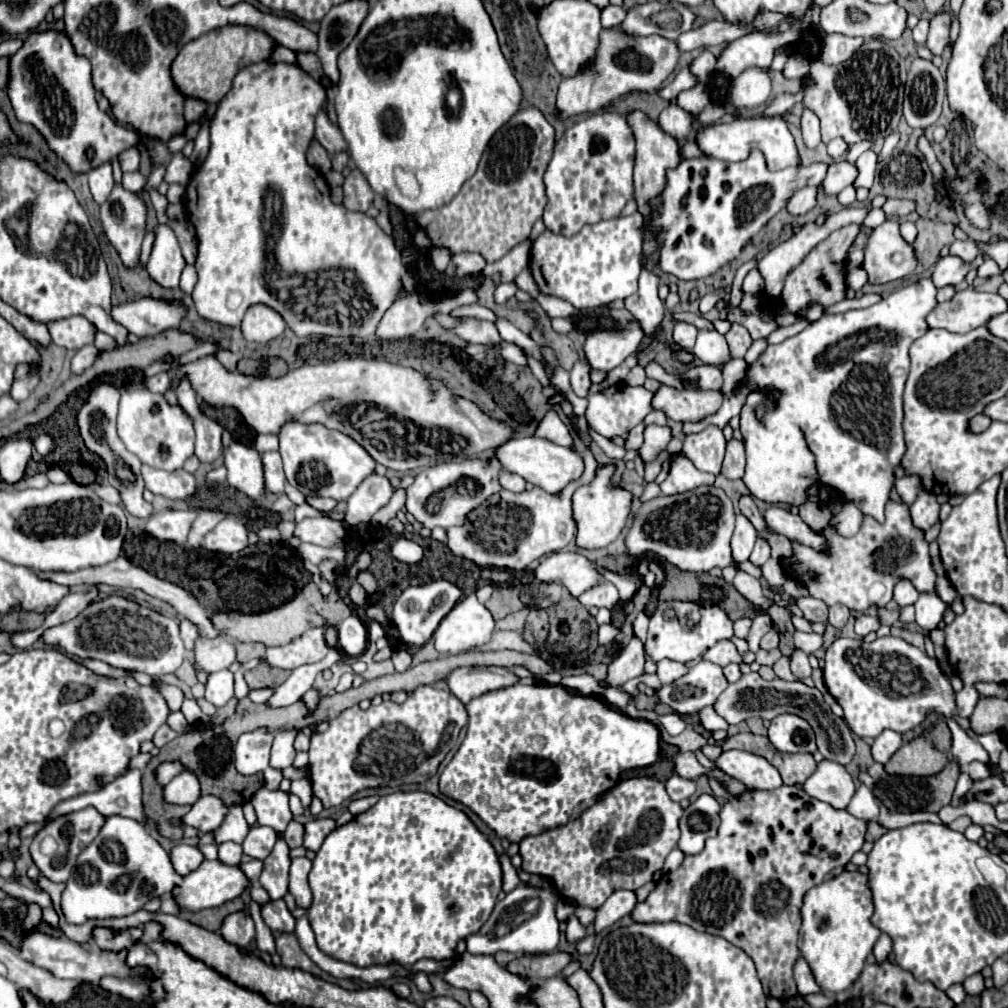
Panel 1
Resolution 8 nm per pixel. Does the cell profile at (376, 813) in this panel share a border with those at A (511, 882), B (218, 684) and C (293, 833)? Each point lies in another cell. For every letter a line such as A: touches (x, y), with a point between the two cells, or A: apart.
A: touches (501, 873)
B: apart
C: apart

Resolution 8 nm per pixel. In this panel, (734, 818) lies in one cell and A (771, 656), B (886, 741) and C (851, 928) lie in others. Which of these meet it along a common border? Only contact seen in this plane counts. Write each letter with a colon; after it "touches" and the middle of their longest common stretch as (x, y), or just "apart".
A: apart
B: apart
C: touches (808, 891)

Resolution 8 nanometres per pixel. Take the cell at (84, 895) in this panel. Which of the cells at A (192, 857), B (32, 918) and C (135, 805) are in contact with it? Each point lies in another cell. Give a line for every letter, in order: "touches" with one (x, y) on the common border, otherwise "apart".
A: touches (172, 866)
B: apart
C: touches (126, 817)

